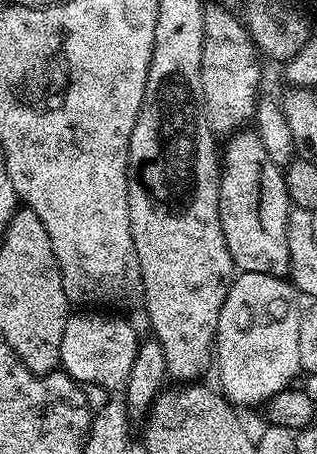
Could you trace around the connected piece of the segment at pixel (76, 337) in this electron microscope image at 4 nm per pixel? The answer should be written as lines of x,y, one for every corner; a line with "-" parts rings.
79,310
68,315
62,330
60,367
76,382
101,386
109,392
126,391
129,369
139,343
134,328
123,316
101,310

